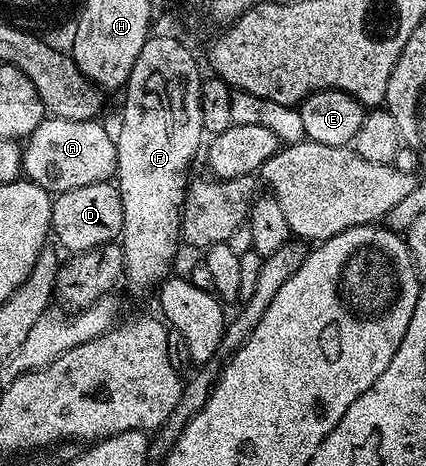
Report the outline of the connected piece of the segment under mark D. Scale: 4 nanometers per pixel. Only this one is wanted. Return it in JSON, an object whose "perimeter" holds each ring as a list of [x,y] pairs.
{"perimeter":[[[113,181],[84,184],[84,188],[72,188],[53,199],[50,228],[53,237],[58,237],[66,252],[81,252],[100,244],[115,241],[121,235],[124,224],[124,204]]]}

